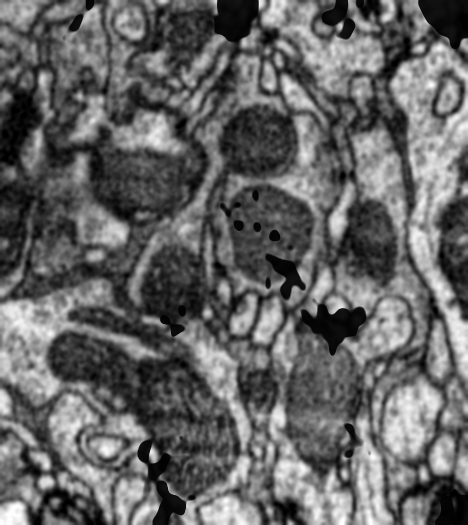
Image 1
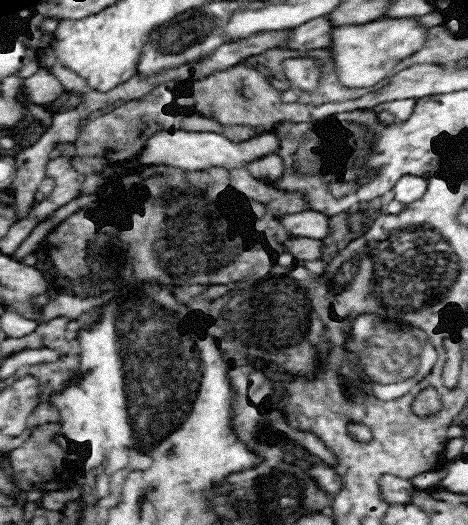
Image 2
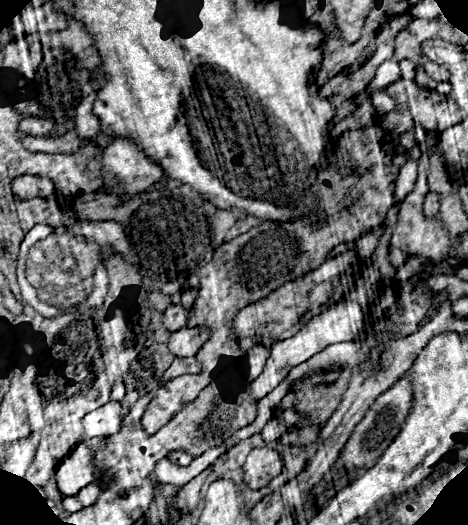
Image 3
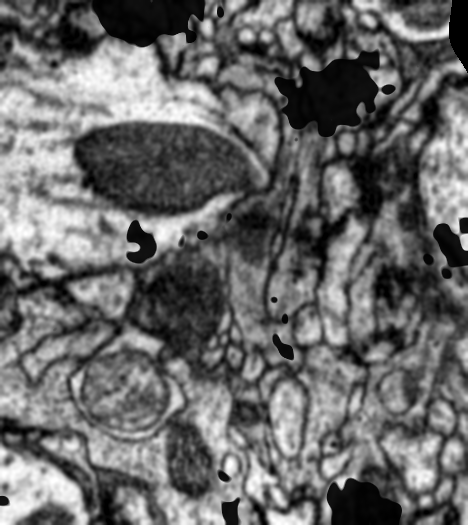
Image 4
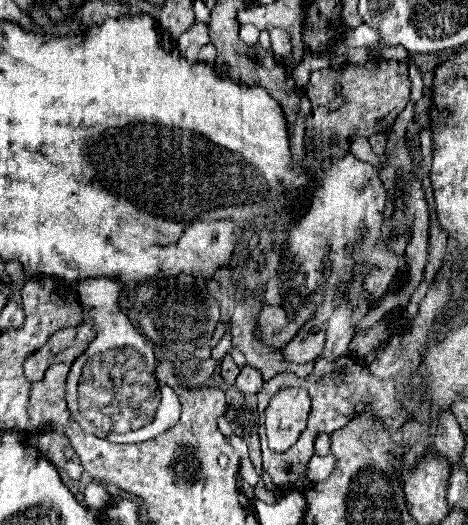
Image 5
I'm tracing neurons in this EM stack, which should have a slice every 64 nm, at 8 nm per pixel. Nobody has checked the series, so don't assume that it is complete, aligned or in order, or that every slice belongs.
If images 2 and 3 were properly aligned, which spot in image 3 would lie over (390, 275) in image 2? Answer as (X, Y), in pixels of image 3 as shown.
(94, 338)

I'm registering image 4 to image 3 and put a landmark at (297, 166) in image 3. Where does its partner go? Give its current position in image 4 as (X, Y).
(210, 142)

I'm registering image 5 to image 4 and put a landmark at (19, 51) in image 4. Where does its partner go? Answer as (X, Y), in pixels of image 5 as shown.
(18, 53)

